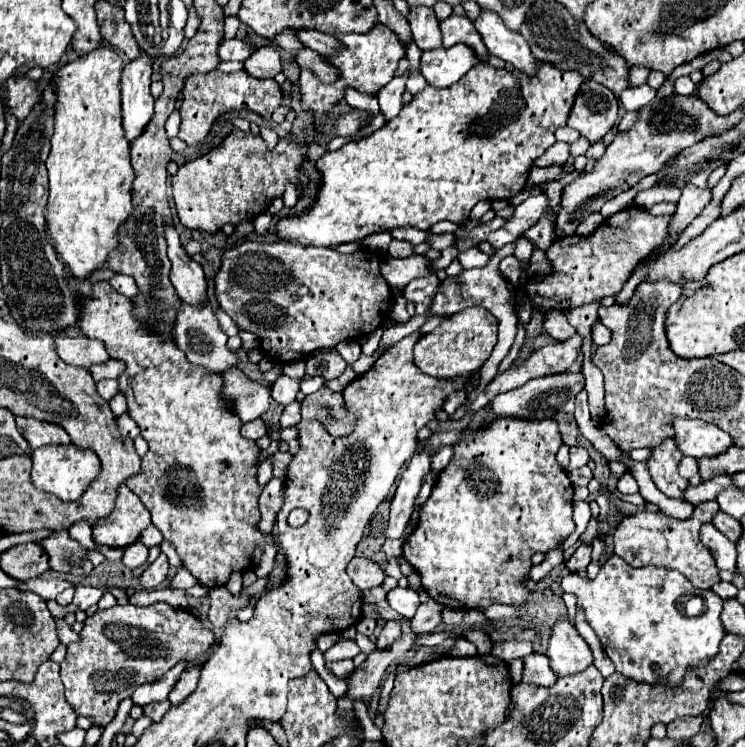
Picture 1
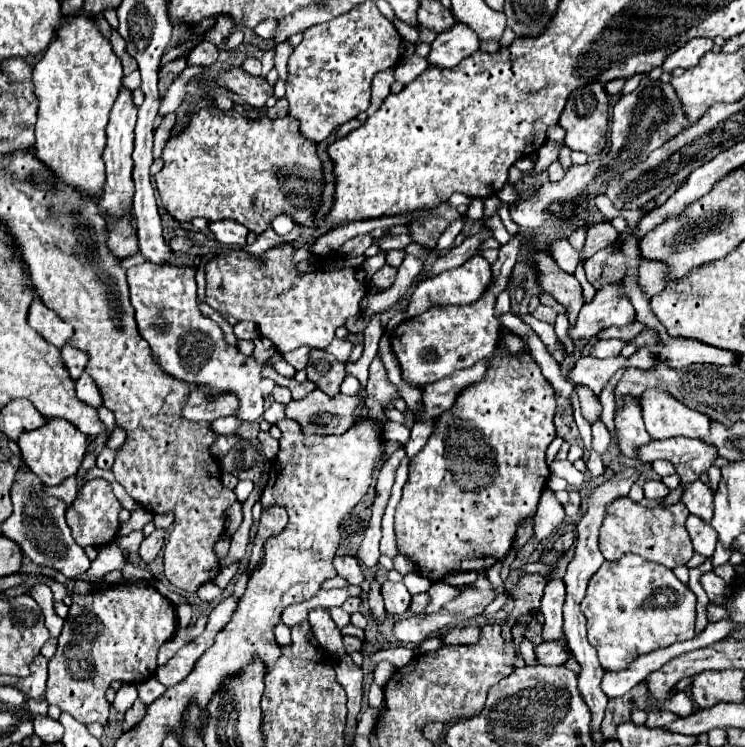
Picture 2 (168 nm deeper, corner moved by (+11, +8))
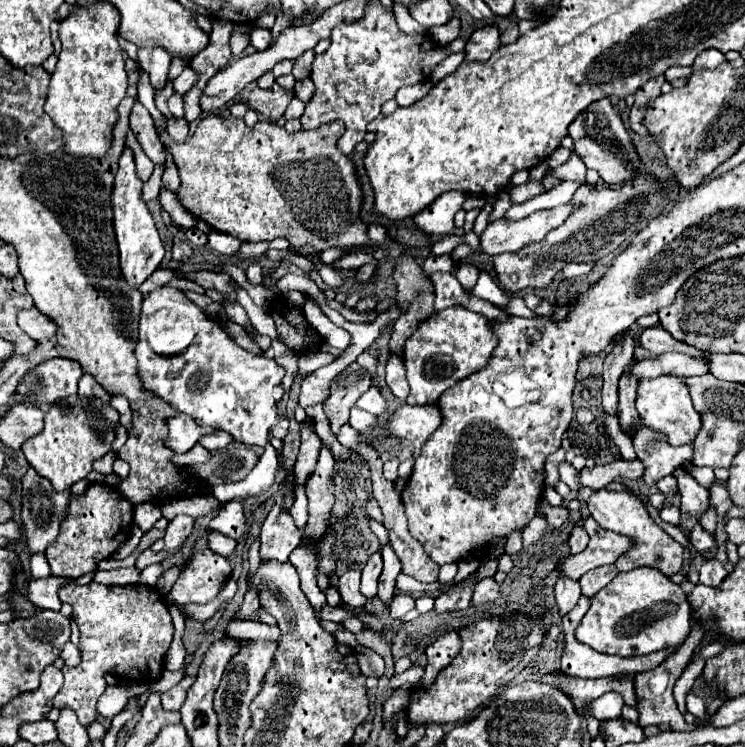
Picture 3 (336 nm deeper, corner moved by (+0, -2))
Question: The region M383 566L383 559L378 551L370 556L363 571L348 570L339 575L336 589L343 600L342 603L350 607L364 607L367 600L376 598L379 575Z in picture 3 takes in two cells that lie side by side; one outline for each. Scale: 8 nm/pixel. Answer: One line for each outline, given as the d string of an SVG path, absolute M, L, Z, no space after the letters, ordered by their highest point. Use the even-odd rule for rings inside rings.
M378 551L370 556L369 561L363 567L362 576L360 577L360 592L366 600L373 600L377 597L378 580L383 566L383 559Z
M348 570L339 575L337 582L337 591L340 594L342 603L350 607L364 607L367 603L366 598L360 592L360 570Z

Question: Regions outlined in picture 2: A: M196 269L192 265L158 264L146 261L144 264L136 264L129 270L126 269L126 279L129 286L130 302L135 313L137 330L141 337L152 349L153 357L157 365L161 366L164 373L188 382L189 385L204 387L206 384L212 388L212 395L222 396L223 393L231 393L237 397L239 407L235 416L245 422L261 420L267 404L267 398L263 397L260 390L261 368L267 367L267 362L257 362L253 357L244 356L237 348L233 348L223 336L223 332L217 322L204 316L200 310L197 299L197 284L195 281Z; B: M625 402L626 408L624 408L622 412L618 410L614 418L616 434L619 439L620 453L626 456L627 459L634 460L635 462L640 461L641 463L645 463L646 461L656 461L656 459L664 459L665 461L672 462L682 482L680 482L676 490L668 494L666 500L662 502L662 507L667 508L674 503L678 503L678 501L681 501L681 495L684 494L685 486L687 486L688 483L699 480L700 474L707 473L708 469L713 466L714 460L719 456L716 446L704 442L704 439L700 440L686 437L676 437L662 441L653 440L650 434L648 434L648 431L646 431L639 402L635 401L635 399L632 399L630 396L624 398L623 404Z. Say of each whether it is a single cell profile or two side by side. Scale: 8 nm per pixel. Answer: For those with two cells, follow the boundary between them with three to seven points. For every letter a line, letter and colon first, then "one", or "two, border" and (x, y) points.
A: one
B: two, border (652, 440), (645, 443), (636, 452), (636, 457), (639, 460)

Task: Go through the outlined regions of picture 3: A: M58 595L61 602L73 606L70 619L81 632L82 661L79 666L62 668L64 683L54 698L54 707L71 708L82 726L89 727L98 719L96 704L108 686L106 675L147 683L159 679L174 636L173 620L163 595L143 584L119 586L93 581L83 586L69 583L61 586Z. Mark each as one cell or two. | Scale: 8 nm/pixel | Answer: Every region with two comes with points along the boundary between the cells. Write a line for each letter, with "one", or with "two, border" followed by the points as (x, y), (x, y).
A: one

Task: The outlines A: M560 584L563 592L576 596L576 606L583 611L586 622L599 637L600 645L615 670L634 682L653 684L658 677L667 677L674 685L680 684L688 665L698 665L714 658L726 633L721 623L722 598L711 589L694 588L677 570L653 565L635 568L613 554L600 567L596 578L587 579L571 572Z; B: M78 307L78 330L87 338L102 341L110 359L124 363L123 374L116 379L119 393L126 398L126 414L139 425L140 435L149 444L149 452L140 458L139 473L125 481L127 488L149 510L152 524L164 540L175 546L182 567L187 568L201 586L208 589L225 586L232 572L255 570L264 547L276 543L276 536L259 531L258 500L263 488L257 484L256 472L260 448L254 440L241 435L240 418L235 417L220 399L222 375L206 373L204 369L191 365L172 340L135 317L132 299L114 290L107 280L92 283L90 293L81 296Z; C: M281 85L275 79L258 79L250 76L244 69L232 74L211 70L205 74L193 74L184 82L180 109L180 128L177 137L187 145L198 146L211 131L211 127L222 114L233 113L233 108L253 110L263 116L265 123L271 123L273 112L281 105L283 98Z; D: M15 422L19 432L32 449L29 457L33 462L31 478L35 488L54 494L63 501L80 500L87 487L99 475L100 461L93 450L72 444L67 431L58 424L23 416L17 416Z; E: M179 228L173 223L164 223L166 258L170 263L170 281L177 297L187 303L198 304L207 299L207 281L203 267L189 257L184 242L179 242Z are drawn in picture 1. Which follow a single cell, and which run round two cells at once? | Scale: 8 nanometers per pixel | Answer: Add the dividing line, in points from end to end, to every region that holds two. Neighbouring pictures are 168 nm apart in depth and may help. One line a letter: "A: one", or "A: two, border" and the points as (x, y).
A: one
B: one
C: one
D: two, border (71, 444), (48, 444), (32, 450)
E: one

